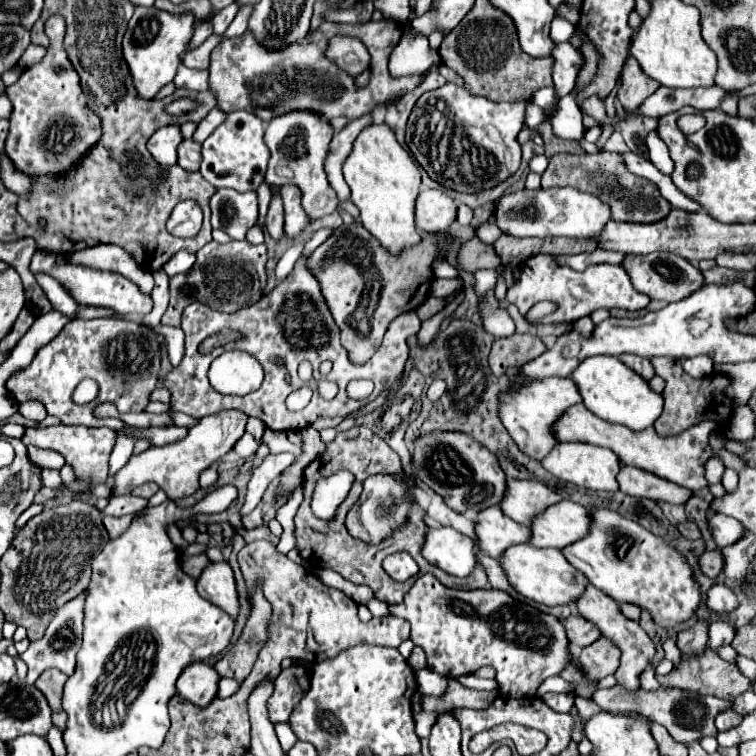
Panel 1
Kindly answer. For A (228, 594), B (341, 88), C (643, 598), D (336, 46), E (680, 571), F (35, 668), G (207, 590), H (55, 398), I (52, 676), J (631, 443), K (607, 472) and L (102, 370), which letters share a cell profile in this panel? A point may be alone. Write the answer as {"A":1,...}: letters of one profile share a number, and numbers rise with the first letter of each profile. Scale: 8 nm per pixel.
{"A":1,"B":2,"C":3,"D":4,"E":3,"F":5,"G":1,"H":6,"I":7,"J":8,"K":9,"L":6}

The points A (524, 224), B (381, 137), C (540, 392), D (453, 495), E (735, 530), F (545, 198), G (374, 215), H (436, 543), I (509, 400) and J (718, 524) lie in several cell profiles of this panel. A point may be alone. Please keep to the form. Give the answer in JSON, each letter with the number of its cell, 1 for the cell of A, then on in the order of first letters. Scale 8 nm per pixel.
{"A":1,"B":2,"C":3,"D":4,"E":5,"F":1,"G":2,"H":6,"I":3,"J":5}

